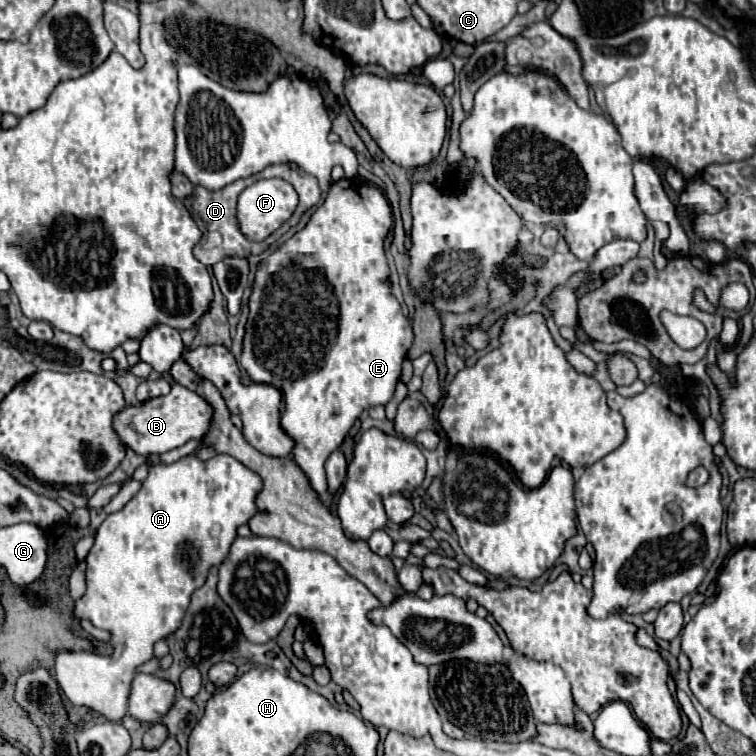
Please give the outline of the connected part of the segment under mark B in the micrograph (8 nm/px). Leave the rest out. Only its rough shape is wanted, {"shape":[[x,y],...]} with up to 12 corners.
{"shape":[[175,383],[117,413],[113,427],[147,457],[201,439],[213,407]]}

